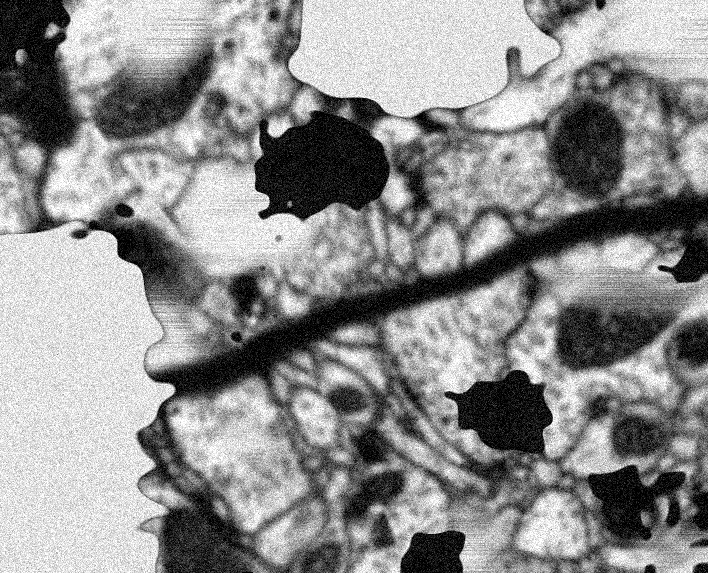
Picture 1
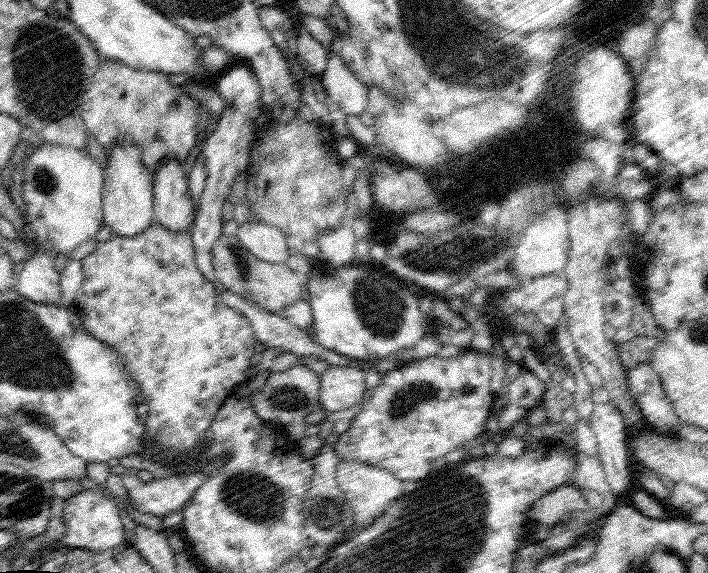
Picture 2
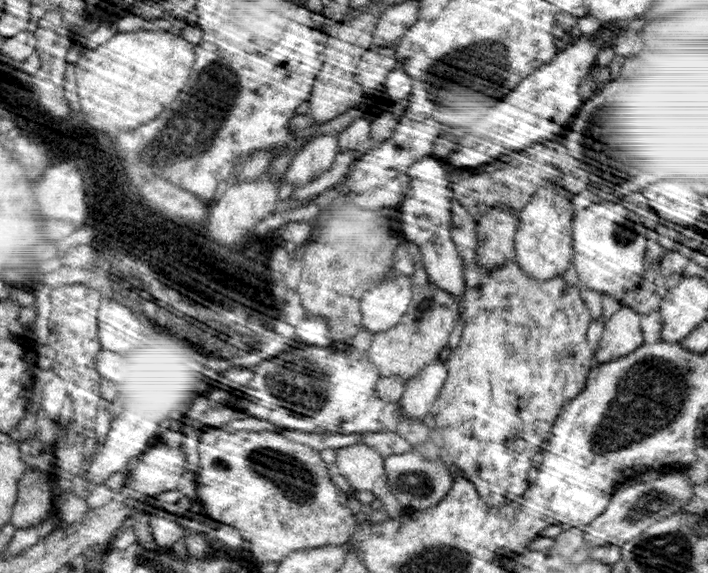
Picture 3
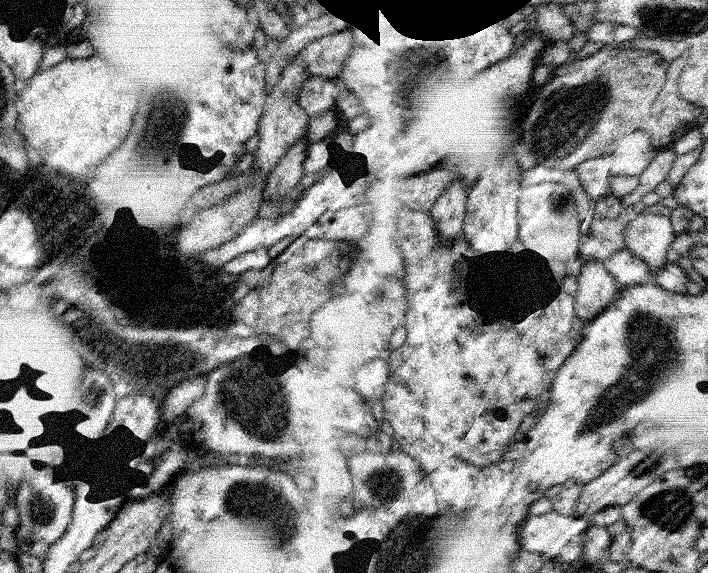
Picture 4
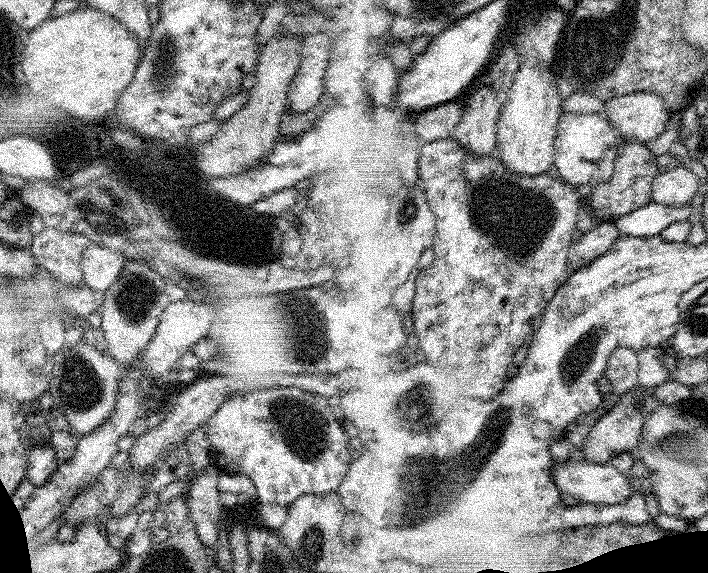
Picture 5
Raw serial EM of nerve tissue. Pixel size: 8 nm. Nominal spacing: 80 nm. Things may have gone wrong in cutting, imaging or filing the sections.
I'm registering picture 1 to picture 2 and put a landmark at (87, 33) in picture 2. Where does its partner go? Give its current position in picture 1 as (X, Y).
(554, 102)

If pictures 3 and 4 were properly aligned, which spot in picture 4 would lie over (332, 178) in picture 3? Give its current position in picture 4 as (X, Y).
(296, 210)

